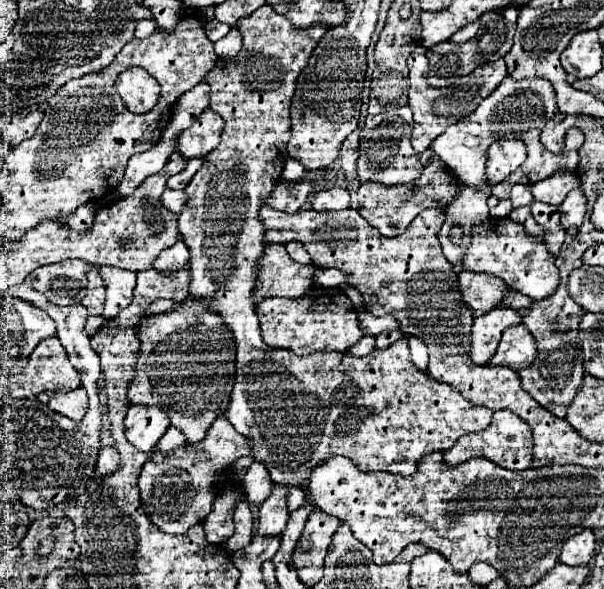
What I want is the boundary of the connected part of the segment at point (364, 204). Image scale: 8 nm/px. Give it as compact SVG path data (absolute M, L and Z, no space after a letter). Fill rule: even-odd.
M429 148L427 152L427 162L423 160L423 174L421 178L417 180L417 184L399 184L399 186L379 186L377 182L365 182L359 186L359 210L363 214L363 218L375 226L383 236L397 236L397 234L403 234L403 230L409 226L409 222L423 210L423 208L445 208L447 202L453 198L455 194L455 186L451 182L451 176L447 172L447 166L437 158L437 154Z

